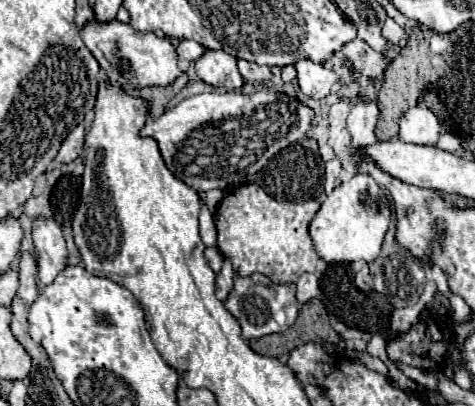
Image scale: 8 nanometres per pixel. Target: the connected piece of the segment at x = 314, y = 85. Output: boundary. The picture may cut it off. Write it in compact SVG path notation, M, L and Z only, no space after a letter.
M298 61L294 67L298 71L296 79L298 79L302 93L306 93L308 97L314 97L314 99L324 99L326 95L330 95L334 83L338 81L338 75L320 63Z

